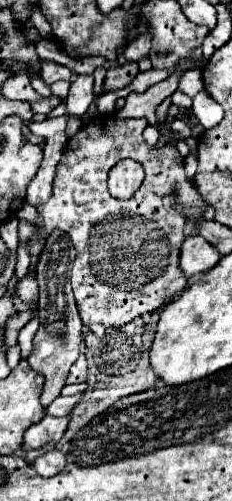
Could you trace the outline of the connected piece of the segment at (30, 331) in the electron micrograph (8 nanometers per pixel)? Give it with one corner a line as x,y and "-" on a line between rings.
37,317
35,319
31,319
21,331
19,331
19,347
21,347
21,359
27,359
29,357
29,353
33,351
33,337
35,337
35,333
37,333
37,327
39,327
39,321
37,321

